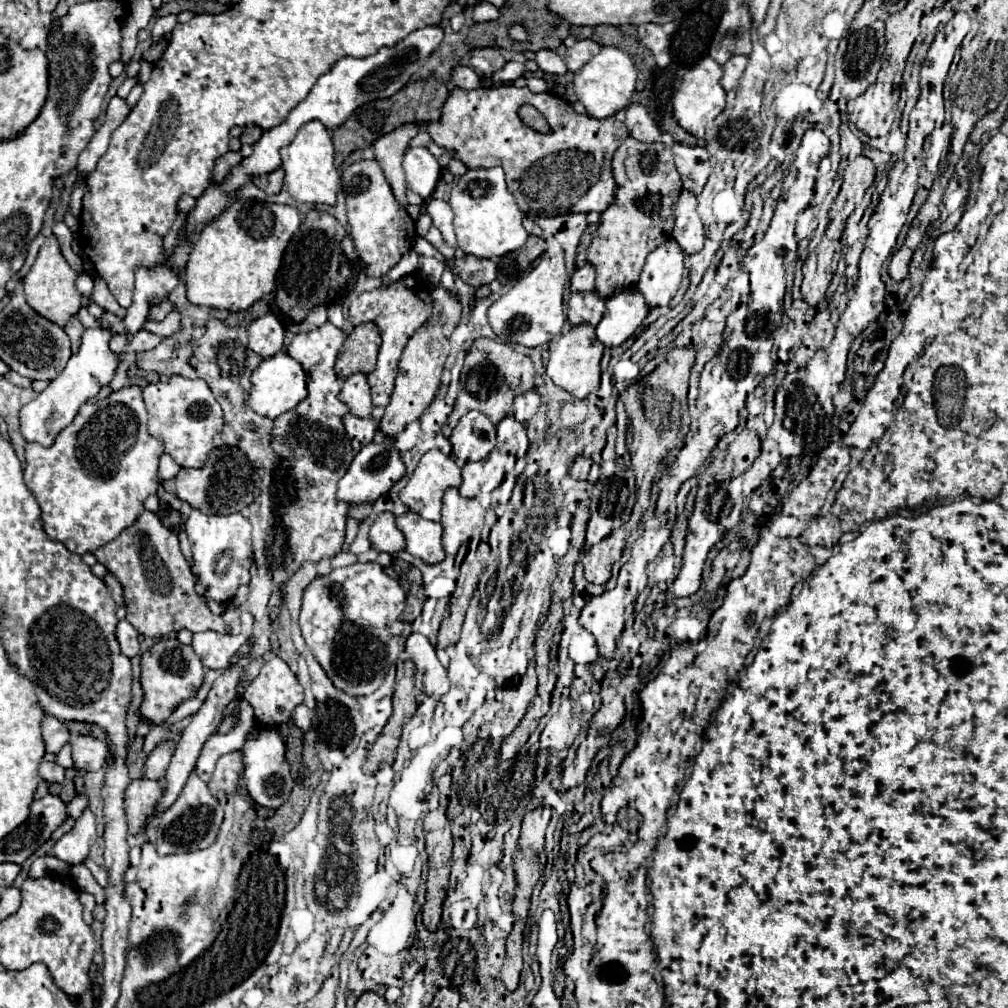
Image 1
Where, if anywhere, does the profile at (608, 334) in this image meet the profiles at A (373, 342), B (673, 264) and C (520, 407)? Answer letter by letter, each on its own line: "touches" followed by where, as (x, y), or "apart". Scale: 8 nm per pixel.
A: apart
B: touches (643, 298)
C: apart

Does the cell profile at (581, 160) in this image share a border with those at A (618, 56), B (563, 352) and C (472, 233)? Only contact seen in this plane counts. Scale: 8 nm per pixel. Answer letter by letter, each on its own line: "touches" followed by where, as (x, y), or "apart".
A: touches (598, 117)
B: apart
C: touches (505, 183)

